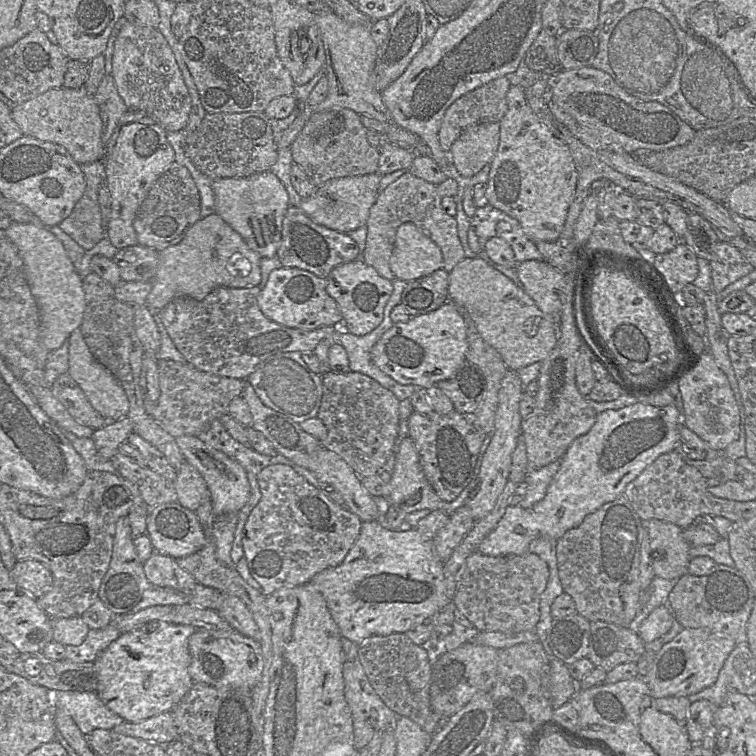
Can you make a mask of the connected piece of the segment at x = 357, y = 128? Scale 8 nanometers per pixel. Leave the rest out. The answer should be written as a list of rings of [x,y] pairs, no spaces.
[[[339,107],[312,112],[291,144],[292,160],[302,167],[316,187],[333,178],[375,173],[379,150],[369,144],[367,131],[360,115],[351,109]]]

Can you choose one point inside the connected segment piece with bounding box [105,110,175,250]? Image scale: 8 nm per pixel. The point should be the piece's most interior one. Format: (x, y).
(138, 152)

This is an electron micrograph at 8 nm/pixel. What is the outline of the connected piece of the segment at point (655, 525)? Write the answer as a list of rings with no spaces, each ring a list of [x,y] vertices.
[[[651,519],[646,522],[650,540],[651,560],[657,577],[671,580],[688,573],[690,544],[679,526]]]

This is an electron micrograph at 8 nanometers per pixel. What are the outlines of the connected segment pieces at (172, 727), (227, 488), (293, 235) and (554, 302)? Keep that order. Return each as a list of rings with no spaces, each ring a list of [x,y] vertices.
[[[173,711],[137,723],[124,721],[122,724],[115,726],[113,730],[123,735],[142,738],[160,745],[167,745],[178,739]]]
[[[183,435],[175,438],[185,460],[194,466],[206,481],[215,518],[227,514],[237,514],[251,496],[251,487],[245,468],[224,452],[204,443],[199,437]]]
[[[289,206],[282,222],[281,241],[276,257],[283,267],[307,270],[327,278],[336,266],[359,257],[359,246],[347,234],[313,222],[299,207]]]
[[[527,260],[517,265],[524,291],[545,314],[557,315],[562,308],[564,275],[543,260]]]

